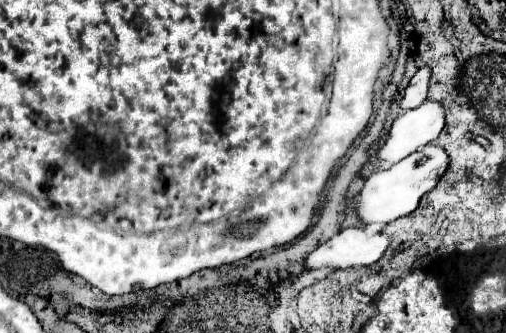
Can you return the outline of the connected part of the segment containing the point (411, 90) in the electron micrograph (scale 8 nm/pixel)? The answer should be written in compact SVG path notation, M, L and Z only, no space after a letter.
M421 66L419 72L409 82L407 90L405 90L405 96L401 100L401 108L403 110L417 108L421 102L425 102L427 90L429 90L429 78L431 78L431 68L429 66Z

